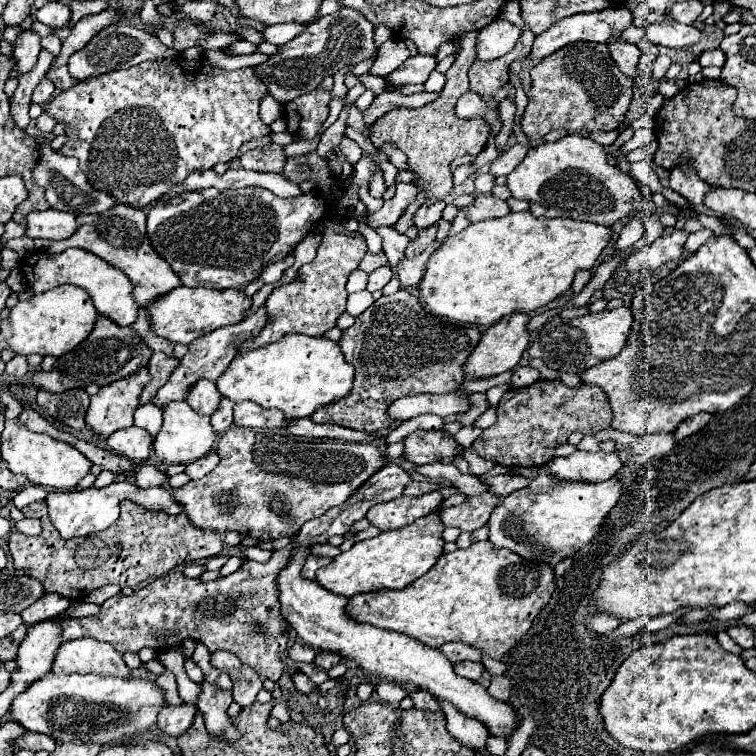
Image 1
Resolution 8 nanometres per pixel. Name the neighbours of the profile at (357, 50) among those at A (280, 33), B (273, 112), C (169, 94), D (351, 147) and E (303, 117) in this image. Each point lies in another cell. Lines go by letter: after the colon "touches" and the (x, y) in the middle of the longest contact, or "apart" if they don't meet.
A: touches (294, 37)
B: touches (276, 99)
C: touches (261, 80)
D: apart
E: touches (301, 94)

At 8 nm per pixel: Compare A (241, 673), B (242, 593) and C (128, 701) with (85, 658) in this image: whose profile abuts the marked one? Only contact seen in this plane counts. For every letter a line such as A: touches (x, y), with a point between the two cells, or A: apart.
A: apart
B: touches (96, 640)
C: touches (91, 673)

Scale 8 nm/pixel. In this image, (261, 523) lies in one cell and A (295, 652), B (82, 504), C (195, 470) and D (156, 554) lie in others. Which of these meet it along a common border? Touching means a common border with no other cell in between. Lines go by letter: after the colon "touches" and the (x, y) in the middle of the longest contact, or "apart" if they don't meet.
A: apart
B: touches (177, 501)
C: touches (212, 469)
D: touches (201, 527)

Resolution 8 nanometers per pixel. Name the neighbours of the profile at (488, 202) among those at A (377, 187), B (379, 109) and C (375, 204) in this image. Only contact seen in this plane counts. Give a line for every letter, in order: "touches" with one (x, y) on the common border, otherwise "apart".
A: apart
B: apart
C: apart

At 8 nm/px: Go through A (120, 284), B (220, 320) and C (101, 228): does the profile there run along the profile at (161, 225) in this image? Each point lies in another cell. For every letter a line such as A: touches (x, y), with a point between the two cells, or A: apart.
A: apart
B: touches (211, 288)
C: touches (158, 252)

